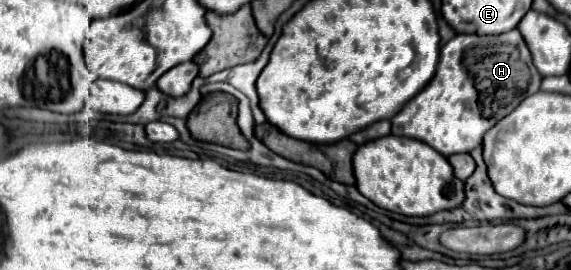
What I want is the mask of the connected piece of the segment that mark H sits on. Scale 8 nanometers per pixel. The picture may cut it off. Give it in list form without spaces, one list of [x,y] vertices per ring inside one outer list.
[[[512,29],[502,35],[454,35],[440,51],[440,63],[436,75],[414,99],[410,99],[404,109],[392,117],[392,135],[404,135],[428,143],[442,155],[470,153],[482,143],[482,137],[492,129],[500,119],[512,113],[526,97],[534,95],[540,89],[540,73],[536,71],[530,51],[524,37],[518,29]]]

